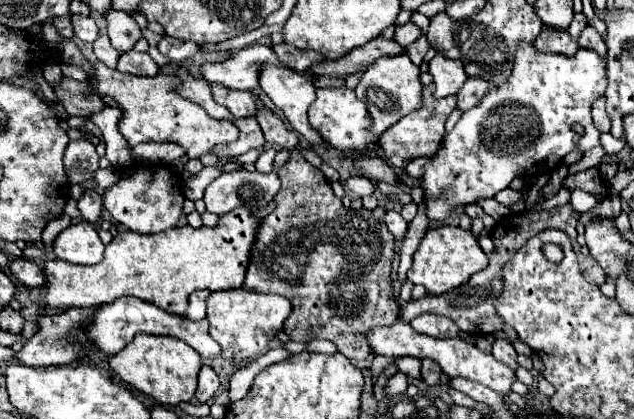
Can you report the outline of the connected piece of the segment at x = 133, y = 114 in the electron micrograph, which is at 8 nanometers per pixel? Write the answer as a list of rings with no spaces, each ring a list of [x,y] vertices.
[[[97,61],[95,79],[97,85],[93,85],[93,89],[101,95],[111,95],[121,105],[123,117],[119,121],[119,131],[131,147],[141,141],[169,141],[185,147],[189,159],[201,159],[205,153],[211,153],[215,145],[231,143],[239,137],[239,129],[229,119],[213,119],[201,105],[177,95],[171,89],[173,85],[179,85],[179,79],[175,77],[133,77],[119,73],[117,69],[109,69],[101,61]]]

